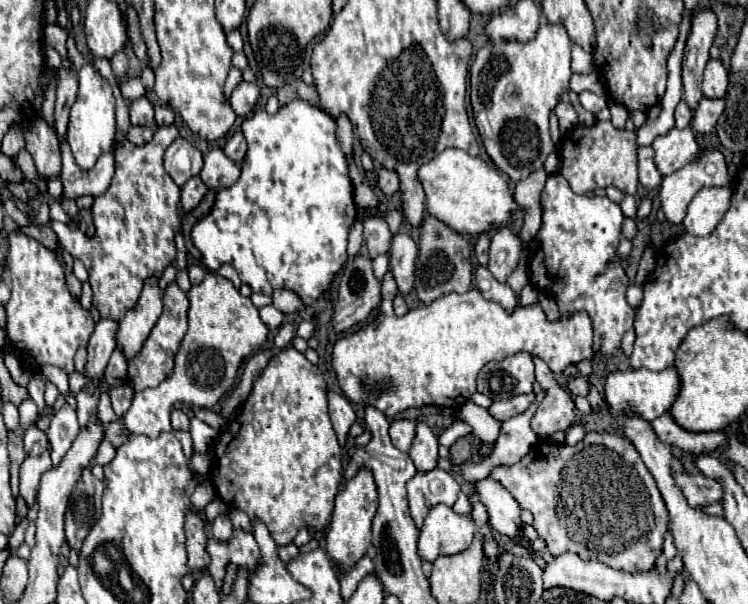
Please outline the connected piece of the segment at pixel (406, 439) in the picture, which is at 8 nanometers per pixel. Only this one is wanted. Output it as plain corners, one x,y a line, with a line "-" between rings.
394,420
390,424
390,438
392,438
392,444
402,450
402,452
408,452
410,446
412,446
412,440
414,440
414,432
416,430
416,422
414,420

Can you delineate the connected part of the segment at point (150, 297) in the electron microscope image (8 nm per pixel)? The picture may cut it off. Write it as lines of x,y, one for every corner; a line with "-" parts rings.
148,280
138,304
124,314
116,330
116,348
126,360
132,360
144,346
150,330
162,312
162,292
158,280

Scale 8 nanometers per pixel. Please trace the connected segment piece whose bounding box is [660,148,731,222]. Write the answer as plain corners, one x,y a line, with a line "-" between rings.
704,148
692,164
686,164
684,168
676,170
672,176
664,176
660,186
660,198
662,198
662,210
666,214
668,222
682,222
686,216
686,208
694,194
704,186
724,186
730,184
731,178
726,172
726,160
720,150
716,148

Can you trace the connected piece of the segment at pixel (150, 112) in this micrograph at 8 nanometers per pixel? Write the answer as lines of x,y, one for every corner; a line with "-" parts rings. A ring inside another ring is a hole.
140,98
136,102
130,102
130,122
138,126
150,126
156,128
154,122
154,106
148,98

